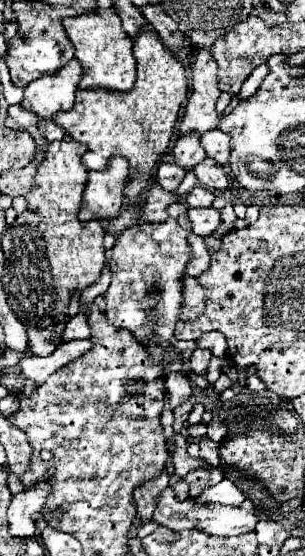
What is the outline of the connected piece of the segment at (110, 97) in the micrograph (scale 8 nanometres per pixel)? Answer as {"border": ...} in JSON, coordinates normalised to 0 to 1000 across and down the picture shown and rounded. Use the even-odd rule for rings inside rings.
{"border":[[[469,47],[449,65],[436,68],[436,97],[449,104],[449,144],[443,158],[423,165],[377,165],[377,162],[344,162],[344,158],[285,158],[285,162],[252,162],[246,169],[246,191],[226,201],[193,201],[174,209],[174,216],[220,237],[233,248],[279,255],[285,273],[279,273],[279,299],[292,306],[325,306],[351,299],[351,288],[370,277],[397,277],[423,288],[423,299],[475,313],[469,324],[489,324],[489,313],[502,302],[515,302],[528,281],[548,273],[574,219],[587,212],[587,194],[600,180],[613,176],[613,137],[607,137],[607,119],[593,115],[587,101],[561,90],[548,90],[515,65],[515,58],[495,47]]]}

